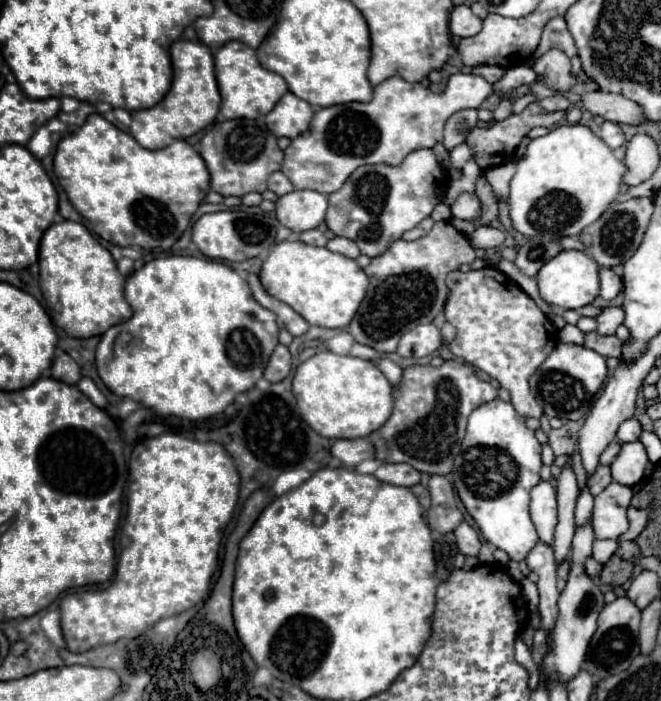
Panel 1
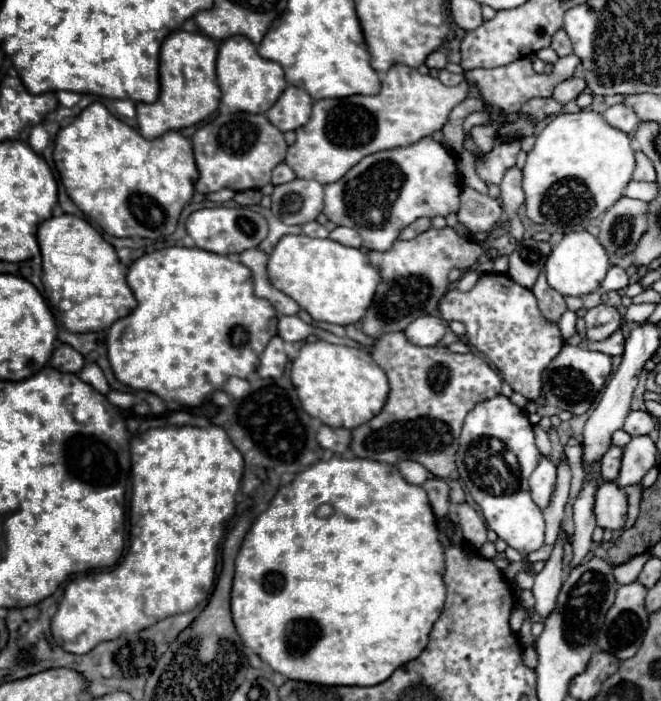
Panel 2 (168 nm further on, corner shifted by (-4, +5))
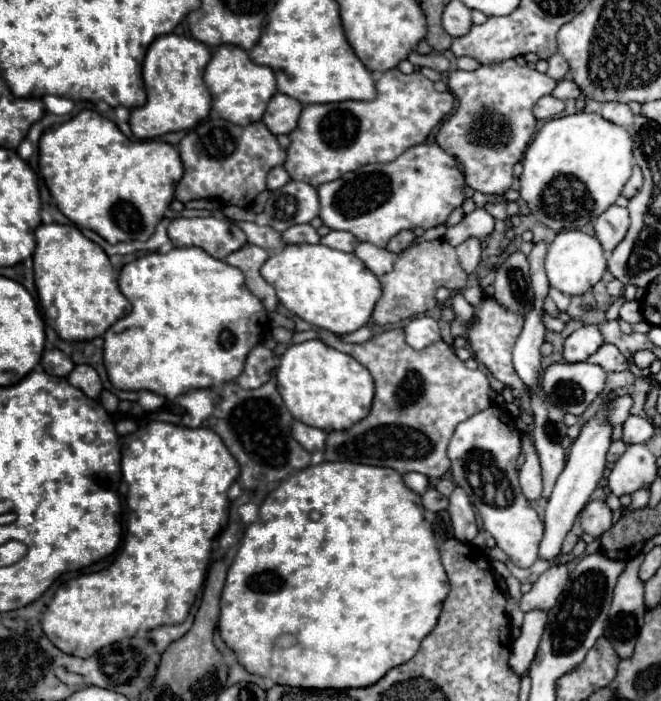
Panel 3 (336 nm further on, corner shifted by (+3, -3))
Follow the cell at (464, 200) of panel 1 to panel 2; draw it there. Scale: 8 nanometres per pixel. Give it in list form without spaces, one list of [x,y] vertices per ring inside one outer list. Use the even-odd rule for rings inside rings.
[[[463,187],[461,191],[461,205],[459,205],[459,221],[471,231],[489,231],[497,219],[501,217],[503,209],[495,209],[497,201],[489,195],[483,195],[471,187]]]

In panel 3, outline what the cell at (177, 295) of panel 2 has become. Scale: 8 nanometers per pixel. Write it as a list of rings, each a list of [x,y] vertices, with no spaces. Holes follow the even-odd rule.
[[[174,247],[168,253],[138,257],[122,267],[118,285],[132,303],[132,313],[116,321],[104,333],[104,363],[116,389],[148,389],[174,399],[190,389],[208,389],[212,385],[234,381],[244,369],[246,355],[260,343],[268,325],[266,309],[262,301],[246,289],[242,271],[210,257],[198,247]]]

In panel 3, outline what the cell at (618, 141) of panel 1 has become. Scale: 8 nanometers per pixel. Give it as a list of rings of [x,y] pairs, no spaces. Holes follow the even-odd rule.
[[[604,103],[600,115],[616,125],[622,125],[622,127],[630,127],[634,123],[634,113],[632,109],[626,105],[626,103]]]

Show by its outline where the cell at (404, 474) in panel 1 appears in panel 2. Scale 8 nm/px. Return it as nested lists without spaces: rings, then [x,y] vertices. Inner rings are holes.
[[[411,459],[399,461],[395,467],[403,475],[403,479],[413,483],[413,485],[423,485],[425,479],[427,479],[427,469],[421,463],[417,463],[417,461],[411,461]]]

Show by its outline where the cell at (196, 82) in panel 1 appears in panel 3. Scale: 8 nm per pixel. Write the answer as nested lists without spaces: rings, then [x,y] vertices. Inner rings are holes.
[[[174,33],[154,39],[144,59],[144,85],[148,101],[146,105],[132,109],[130,115],[130,127],[138,139],[152,139],[170,131],[192,129],[196,123],[208,117],[210,93],[202,79],[208,61],[208,47],[196,39],[180,37]]]

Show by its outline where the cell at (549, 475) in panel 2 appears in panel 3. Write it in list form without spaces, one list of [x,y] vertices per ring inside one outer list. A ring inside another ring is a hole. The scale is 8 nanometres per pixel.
[[[528,433],[522,435],[522,453],[524,453],[524,465],[520,469],[520,487],[524,497],[528,501],[534,501],[542,493],[542,473],[540,473],[538,453]]]

